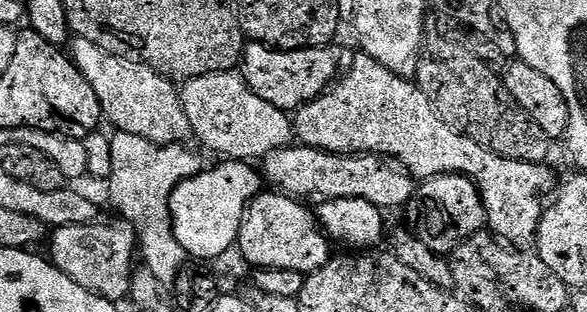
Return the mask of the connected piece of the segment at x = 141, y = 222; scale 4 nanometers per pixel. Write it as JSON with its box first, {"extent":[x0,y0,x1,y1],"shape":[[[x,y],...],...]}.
{"extent":[85,132,203,284],"shape":[[[96,132],[85,139],[89,152],[88,175],[107,174],[111,170],[111,202],[116,206],[118,215],[126,218],[135,228],[138,241],[141,243],[141,258],[145,261],[146,269],[157,276],[157,280],[164,284],[174,283],[180,268],[188,261],[189,255],[177,242],[174,235],[173,224],[169,216],[169,200],[175,188],[189,177],[195,177],[203,170],[200,158],[189,149],[188,145],[176,144],[174,146],[160,146],[157,142],[151,142],[148,138],[133,136],[126,132],[114,135],[116,138],[110,142],[103,132]]]}

